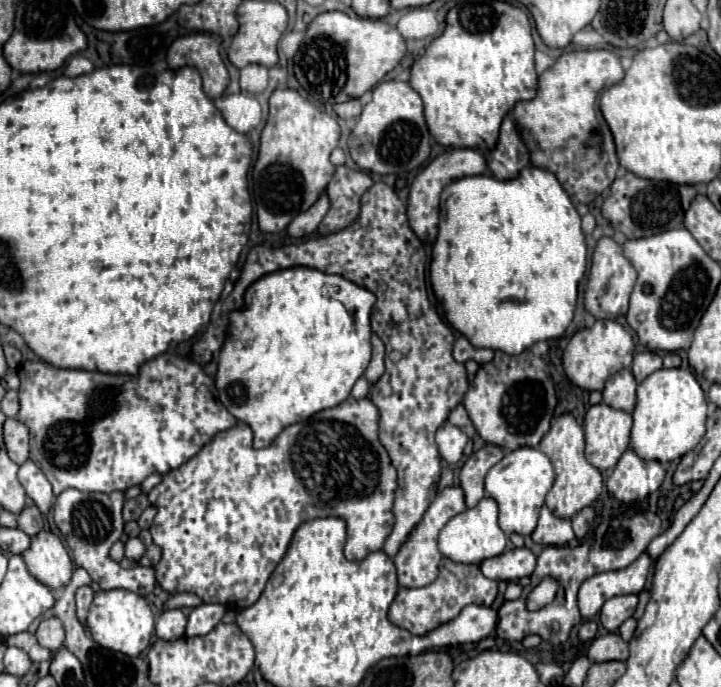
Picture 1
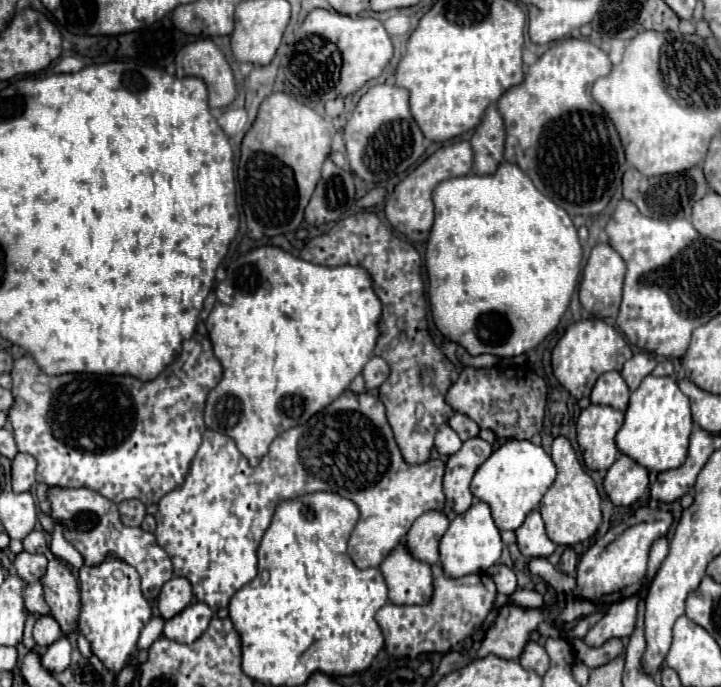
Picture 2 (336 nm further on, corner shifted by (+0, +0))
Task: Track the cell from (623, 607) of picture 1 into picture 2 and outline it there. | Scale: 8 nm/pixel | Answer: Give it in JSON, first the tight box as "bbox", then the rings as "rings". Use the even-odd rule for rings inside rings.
{"bbox":[584,596,640,646],"rings":[[[640,596],[626,598],[610,606],[608,614],[584,636],[588,646],[602,646],[610,638],[628,638],[636,628],[636,614],[638,614]]]}

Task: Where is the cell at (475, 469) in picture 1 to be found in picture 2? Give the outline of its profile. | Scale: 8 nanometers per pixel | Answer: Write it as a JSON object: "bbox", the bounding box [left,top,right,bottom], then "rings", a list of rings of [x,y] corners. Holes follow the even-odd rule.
{"bbox":[444,438,492,514],"rings":[[[470,438],[456,454],[448,458],[444,472],[444,494],[446,502],[456,514],[462,514],[472,506],[470,480],[490,454],[492,446],[488,442],[484,442],[482,438]]]}

